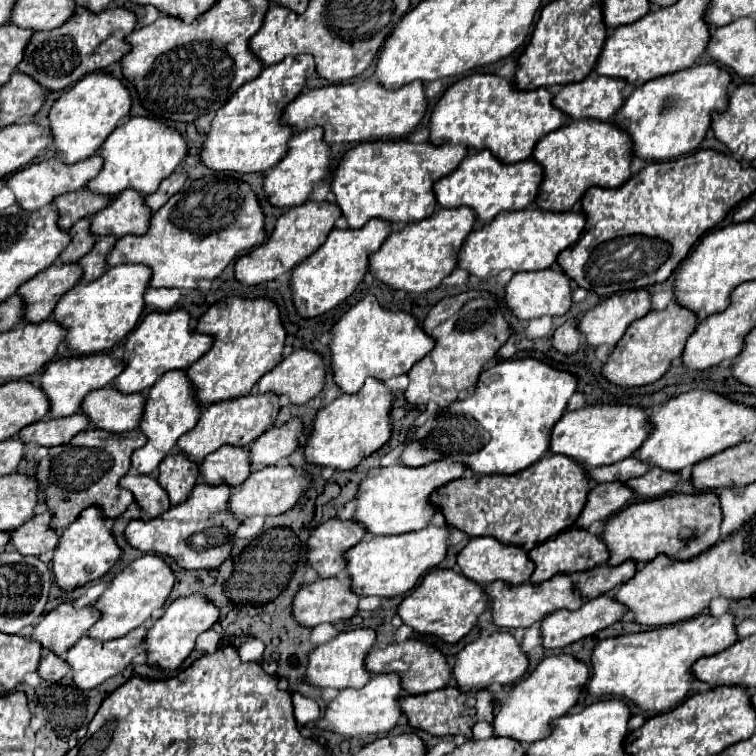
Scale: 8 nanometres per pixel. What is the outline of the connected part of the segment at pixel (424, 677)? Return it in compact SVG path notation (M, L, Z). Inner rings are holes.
M410 638L404 642L394 642L386 648L374 648L366 658L366 666L370 666L372 674L398 672L402 678L402 688L410 694L426 694L432 690L440 690L452 680L448 656L430 638Z

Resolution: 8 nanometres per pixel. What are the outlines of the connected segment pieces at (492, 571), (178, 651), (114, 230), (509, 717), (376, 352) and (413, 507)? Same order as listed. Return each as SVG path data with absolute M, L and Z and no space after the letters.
M492 536L472 538L466 548L458 554L458 566L462 568L462 574L478 584L494 582L494 580L506 580L506 584L522 584L528 582L534 572L534 562L528 558L528 552L524 546L512 546L512 544L500 544Z
M192 594L192 596L174 600L166 608L164 616L160 620L156 620L156 624L146 634L146 648L150 652L148 662L156 664L164 670L176 670L196 648L196 638L202 632L210 630L218 622L218 618L220 618L218 606L212 604L204 594Z
M124 190L116 202L106 206L92 218L92 232L96 236L126 236L144 234L150 228L152 210L138 190Z
M572 654L544 658L534 672L530 672L524 680L520 680L514 686L512 696L504 704L500 704L496 718L492 722L494 734L516 738L522 744L532 744L534 740L548 736L552 732L550 724L554 720L566 716L568 710L572 706L576 706L580 694L584 692L588 678L590 678L588 664L574 658Z
M374 294L364 296L354 308L350 308L332 328L334 340L332 348L332 368L334 382L348 394L358 392L364 386L364 380L374 376L378 380L388 380L410 372L410 368L422 360L436 340L428 336L422 324L404 310L384 308Z
M446 458L434 460L418 468L410 468L404 464L379 467L374 474L370 474L360 484L360 490L356 494L358 508L356 508L354 520L358 520L370 534L376 534L376 536L422 530L428 526L428 522L436 514L440 514L440 508L430 502L432 492L446 486L454 478L462 478L466 472L468 472L466 464L450 462Z

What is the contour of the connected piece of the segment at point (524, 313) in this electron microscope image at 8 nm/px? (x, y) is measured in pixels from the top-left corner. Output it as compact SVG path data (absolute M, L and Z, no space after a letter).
M538 270L538 272L518 272L506 286L506 296L504 296L508 308L512 308L514 316L532 320L540 316L562 316L570 310L572 306L572 286L570 278L566 278L564 272L558 270Z

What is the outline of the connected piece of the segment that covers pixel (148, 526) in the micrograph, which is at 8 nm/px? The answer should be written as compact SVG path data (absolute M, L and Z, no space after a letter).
M200 482L194 486L190 498L182 504L172 506L162 516L150 520L132 520L126 528L126 540L142 550L162 556L172 556L180 568L198 570L198 568L218 568L234 548L234 532L240 526L240 520L230 512L228 502L232 496L232 486L220 484L212 486Z

